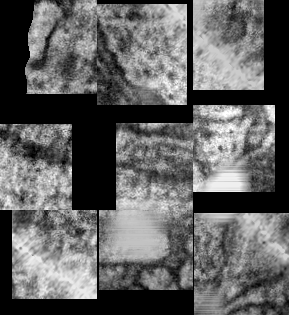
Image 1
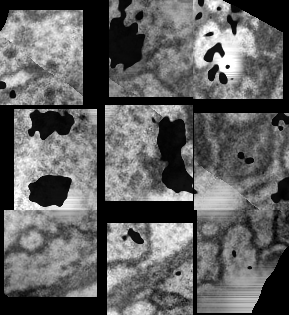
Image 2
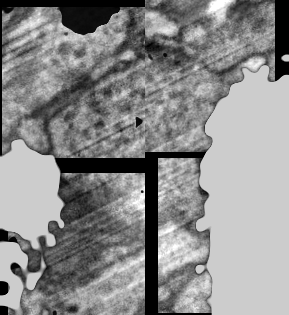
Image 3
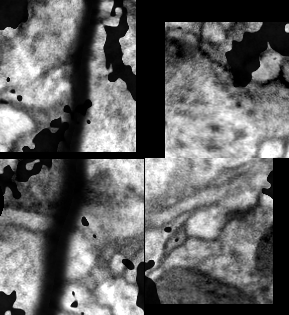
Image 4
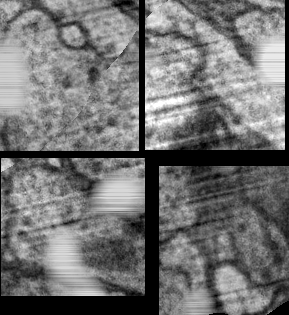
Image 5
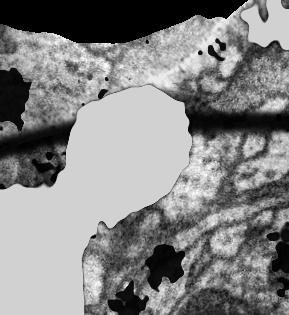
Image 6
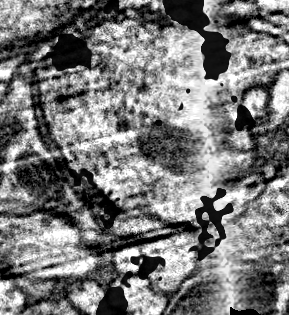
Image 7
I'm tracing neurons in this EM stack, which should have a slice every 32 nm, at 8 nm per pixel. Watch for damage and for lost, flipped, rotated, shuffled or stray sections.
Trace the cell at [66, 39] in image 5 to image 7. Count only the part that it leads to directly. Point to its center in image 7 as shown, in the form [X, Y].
[255, 107]

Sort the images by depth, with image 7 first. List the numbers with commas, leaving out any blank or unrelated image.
7, 1, 6, 4, 2, 3, 5

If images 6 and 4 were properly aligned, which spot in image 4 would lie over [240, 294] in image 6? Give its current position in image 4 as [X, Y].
[220, 277]

